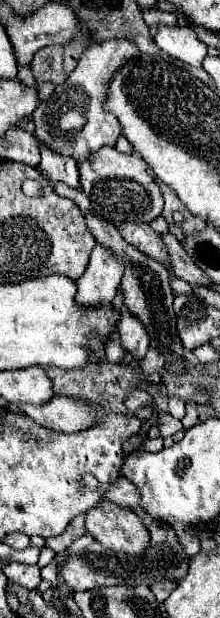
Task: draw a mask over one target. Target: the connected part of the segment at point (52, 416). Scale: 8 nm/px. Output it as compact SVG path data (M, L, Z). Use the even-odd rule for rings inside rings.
M57 394L51 398L51 402L43 406L19 404L19 408L29 418L33 418L39 426L55 430L55 432L65 432L65 434L83 432L99 422L95 408L81 404L79 400L57 396Z

